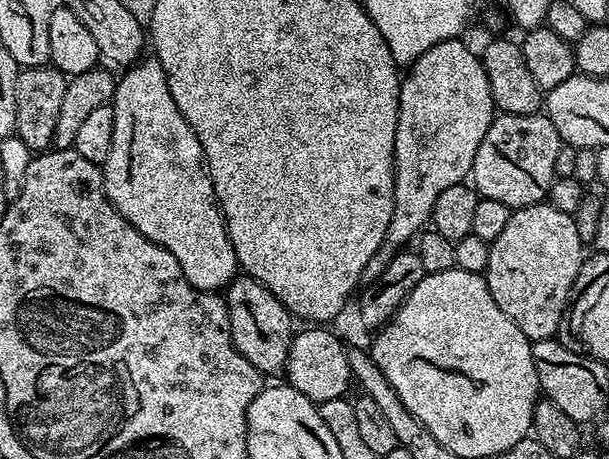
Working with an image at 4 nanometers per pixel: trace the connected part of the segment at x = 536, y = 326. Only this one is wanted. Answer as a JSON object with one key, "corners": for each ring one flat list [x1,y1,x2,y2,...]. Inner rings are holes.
{"corners":[[545,201,513,210,510,221,506,221,506,229,502,229,502,233,498,233,496,240,490,244,490,261,483,277,488,283,490,297,498,301,498,309,502,309,502,313,506,313,506,317,510,317,510,321,514,321,528,339,550,339,559,332,568,299,572,296,572,286,585,258,586,247,578,237,575,218,562,213,562,209,554,209]]}

